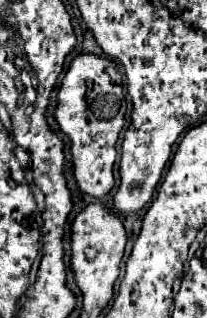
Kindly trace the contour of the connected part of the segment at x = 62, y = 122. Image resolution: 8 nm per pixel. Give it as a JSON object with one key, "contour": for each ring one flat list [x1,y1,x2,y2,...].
{"contour":[[97,55,75,57,57,93,55,119,61,131,71,139,77,185,91,197,105,197,115,185,115,143,125,123,125,95,123,87,109,77,111,65,109,59]]}

